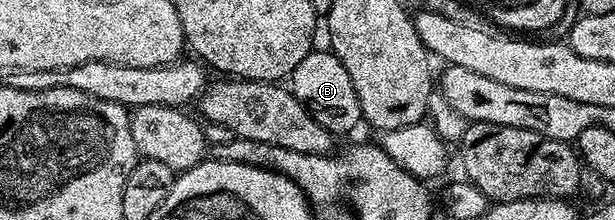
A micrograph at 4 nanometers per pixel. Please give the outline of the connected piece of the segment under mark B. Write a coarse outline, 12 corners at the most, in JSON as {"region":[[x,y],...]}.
{"region":[[331,50],[308,52],[290,90],[327,132],[361,123],[358,94]]}

